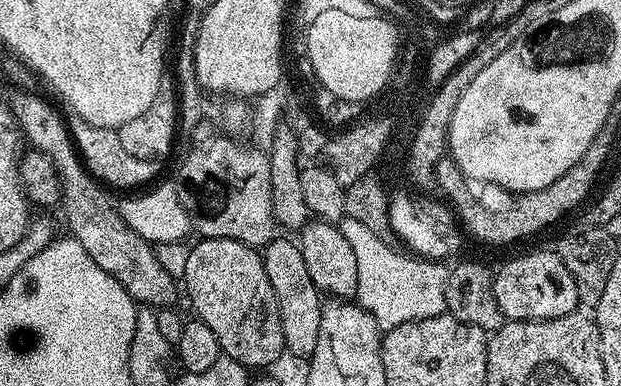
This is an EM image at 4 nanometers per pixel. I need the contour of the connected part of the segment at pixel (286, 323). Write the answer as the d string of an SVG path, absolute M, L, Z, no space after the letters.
M271 237L261 247L264 272L268 276L268 284L274 289L274 305L278 312L278 320L282 329L282 340L287 347L309 347L318 333L320 320L320 291L312 284L312 276L304 264L304 256L300 256L297 241L286 238Z

